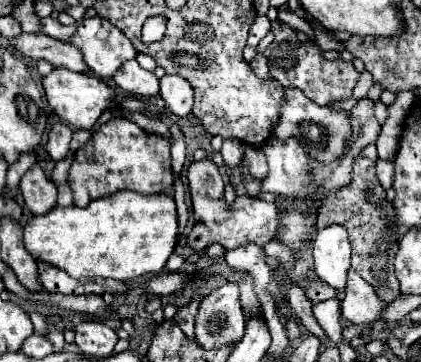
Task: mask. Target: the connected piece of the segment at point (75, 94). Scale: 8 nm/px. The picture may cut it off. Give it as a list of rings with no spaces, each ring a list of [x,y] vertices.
[[[54,68],[48,76],[42,80],[46,98],[52,106],[52,110],[72,128],[72,130],[92,130],[98,124],[98,118],[110,110],[118,108],[116,104],[116,92],[110,88],[102,78],[88,76],[84,72],[72,72],[68,68]]]

